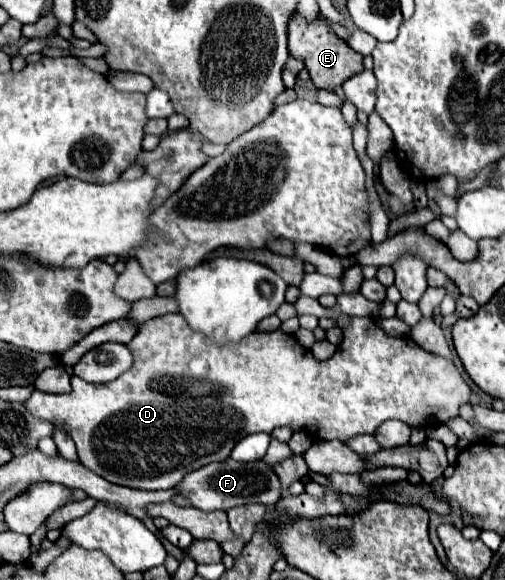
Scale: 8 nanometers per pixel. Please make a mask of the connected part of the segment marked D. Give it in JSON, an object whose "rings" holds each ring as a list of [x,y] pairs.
{"rings":[[[169,313],[163,317],[155,317],[143,325],[139,325],[135,337],[127,343],[127,347],[131,349],[135,363],[129,371],[125,371],[121,377],[117,377],[111,383],[87,383],[79,377],[73,379],[73,391],[69,395],[49,395],[43,391],[33,391],[33,395],[23,403],[27,411],[31,411],[31,415],[53,423],[55,427],[59,427],[61,431],[69,433],[71,439],[77,445],[77,455],[79,461],[91,469],[93,473],[97,473],[99,477],[115,483],[115,485],[123,485],[123,487],[133,487],[133,489],[147,489],[147,491],[157,491],[157,489],[173,489],[187,473],[209,465],[213,461],[225,461],[231,453],[231,449],[247,435],[251,433],[271,433],[275,427],[291,427],[293,431],[307,431],[309,435],[313,435],[315,439],[339,439],[339,441],[347,441],[351,437],[363,435],[363,433],[375,433],[375,429],[387,421],[387,419],[399,419],[403,423],[407,423],[409,427],[423,427],[427,423],[435,423],[441,425],[453,417],[459,415],[459,407],[469,403],[469,395],[471,389],[467,387],[467,383],[463,381],[463,377],[459,375],[459,371],[455,369],[455,365],[435,353],[429,353],[425,349],[421,349],[411,337],[391,337],[385,331],[379,329],[377,321],[369,319],[369,317],[353,317],[351,319],[351,327],[343,329],[343,341],[337,347],[335,355],[327,361],[317,361],[313,357],[311,351],[306,351],[293,335],[283,333],[281,329],[277,331],[267,331],[267,333],[251,333],[247,335],[243,341],[239,343],[231,343],[231,345],[211,345],[201,333],[191,331],[191,327],[185,323],[185,319],[179,313]]]}

